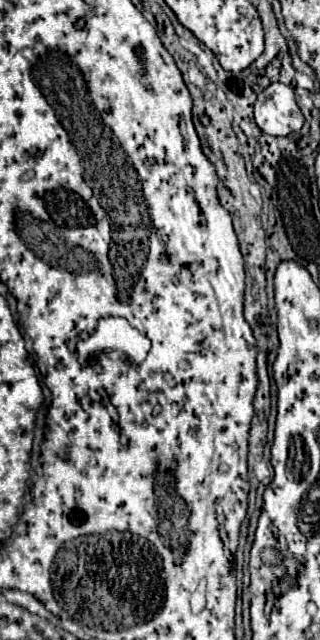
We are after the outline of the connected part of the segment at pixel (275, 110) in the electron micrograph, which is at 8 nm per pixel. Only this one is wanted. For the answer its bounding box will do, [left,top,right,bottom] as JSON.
[255,83,303,137]

